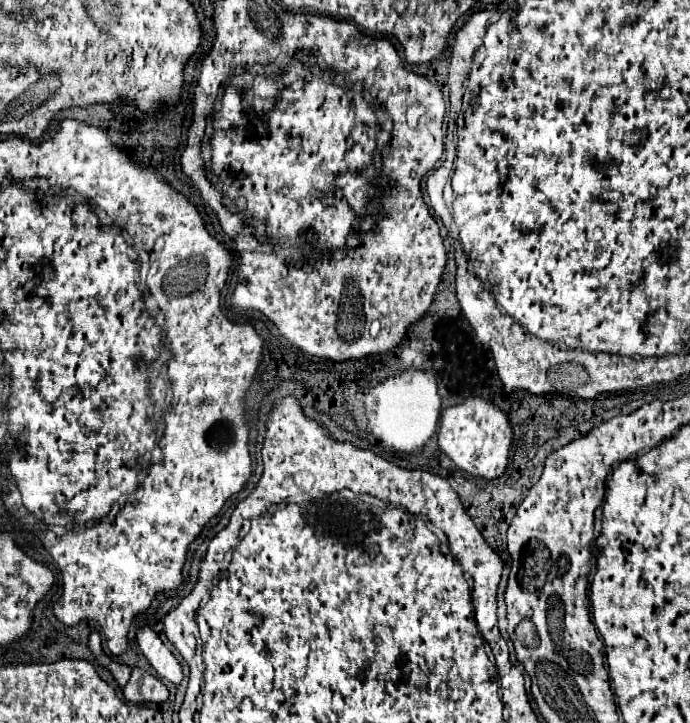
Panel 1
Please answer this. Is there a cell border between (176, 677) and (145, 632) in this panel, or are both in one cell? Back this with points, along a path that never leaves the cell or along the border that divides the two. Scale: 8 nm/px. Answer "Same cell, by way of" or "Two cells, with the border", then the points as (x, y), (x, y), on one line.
Same cell, by way of (149, 652)

